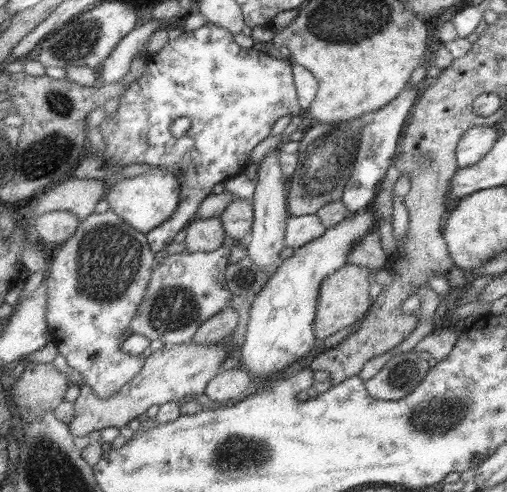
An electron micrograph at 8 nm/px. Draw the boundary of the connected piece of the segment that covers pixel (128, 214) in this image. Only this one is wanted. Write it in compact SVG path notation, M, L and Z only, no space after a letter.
M153 168L141 175L111 181L104 196L109 204L109 210L130 227L146 235L158 227L159 223L167 220L177 209L180 192L178 180L167 170Z

